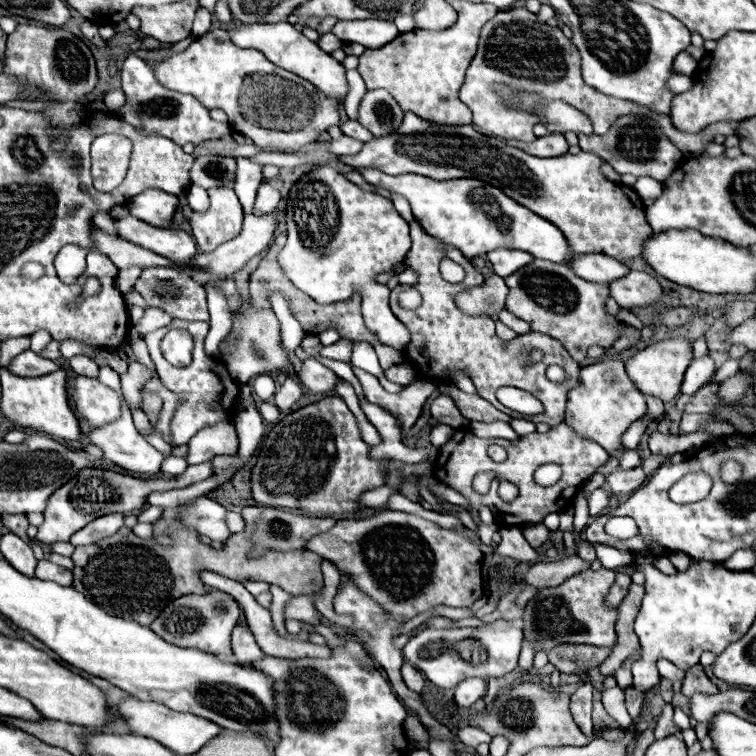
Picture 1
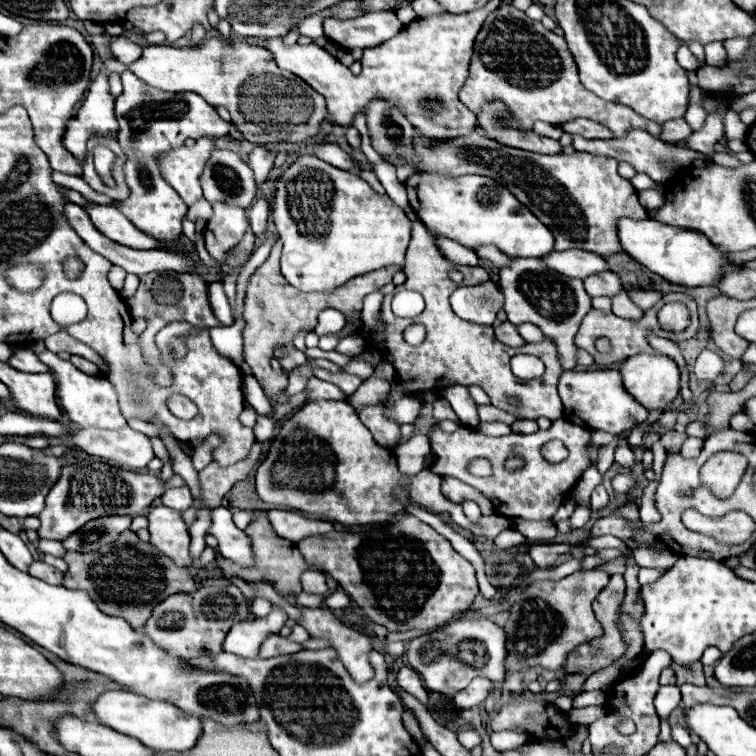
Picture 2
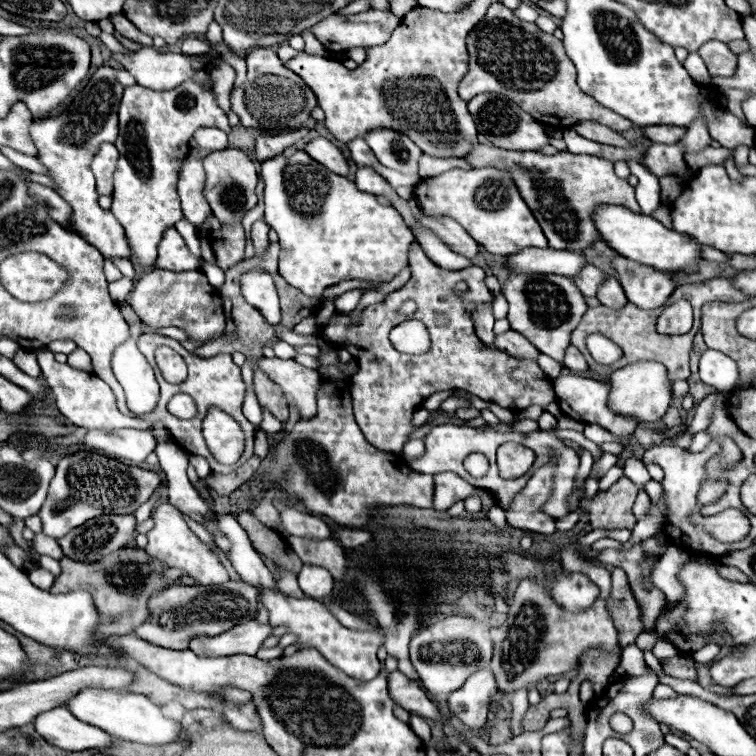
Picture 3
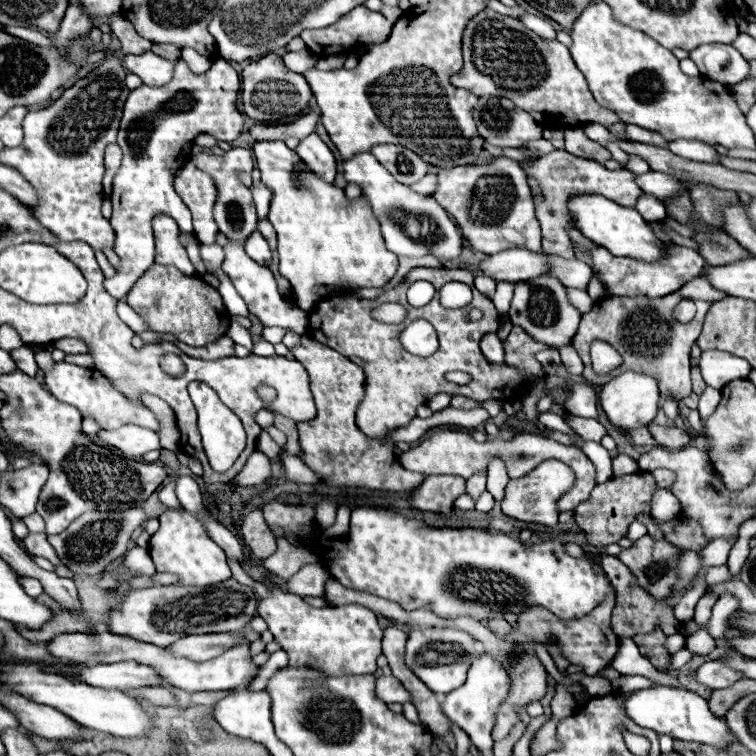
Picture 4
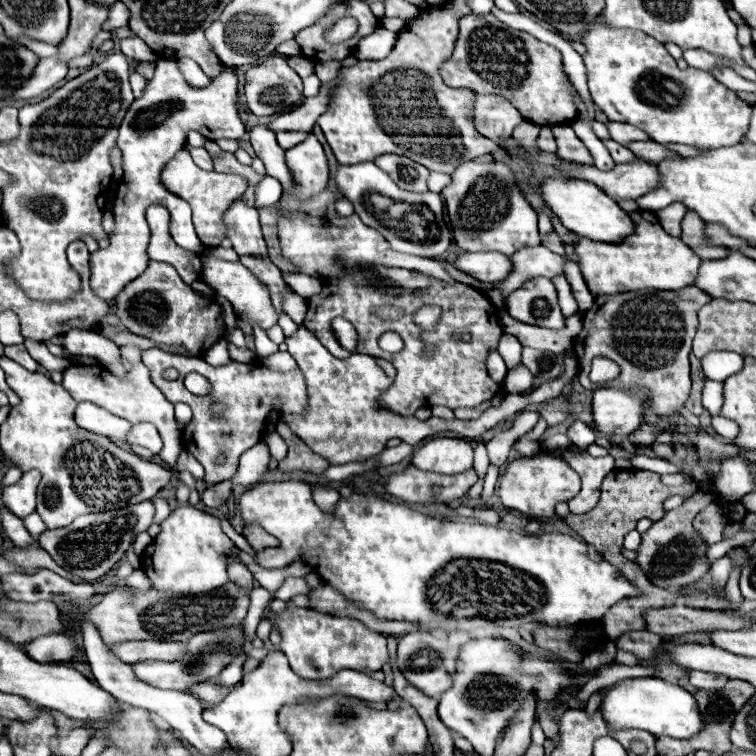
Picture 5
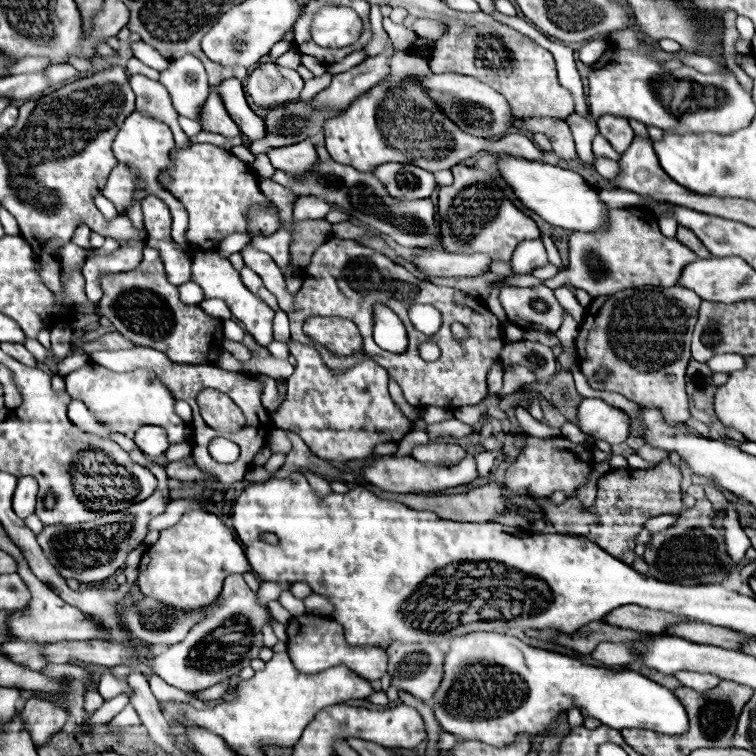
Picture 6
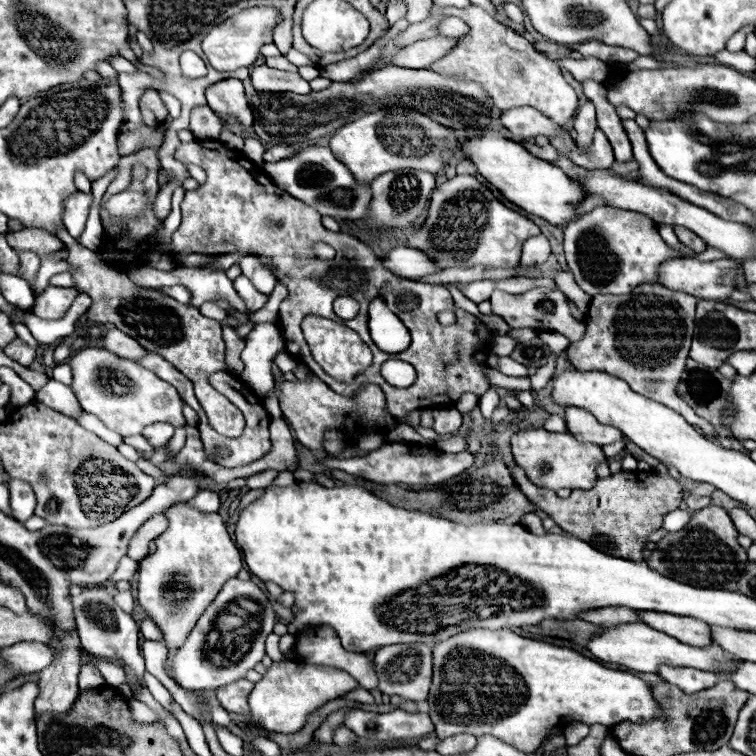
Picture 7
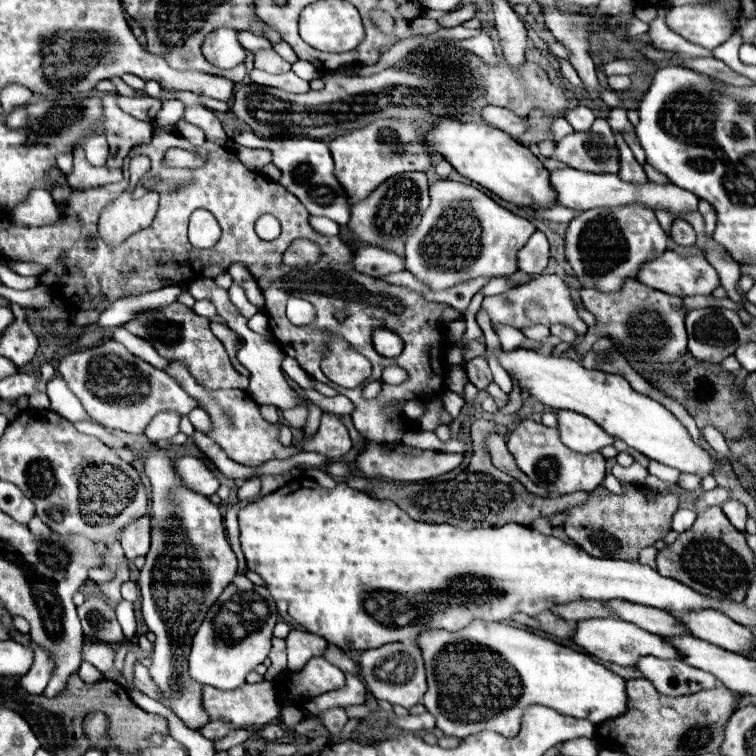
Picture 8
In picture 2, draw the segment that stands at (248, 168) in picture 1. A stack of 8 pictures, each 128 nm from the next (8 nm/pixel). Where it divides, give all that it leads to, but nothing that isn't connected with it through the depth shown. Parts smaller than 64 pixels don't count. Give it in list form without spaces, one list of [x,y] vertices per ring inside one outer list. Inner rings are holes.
[[[254,148],[248,156],[248,166],[254,174],[254,180],[256,180],[256,186],[264,184],[268,180],[268,174],[272,170],[272,164],[274,164],[274,154],[268,152],[266,148]]]

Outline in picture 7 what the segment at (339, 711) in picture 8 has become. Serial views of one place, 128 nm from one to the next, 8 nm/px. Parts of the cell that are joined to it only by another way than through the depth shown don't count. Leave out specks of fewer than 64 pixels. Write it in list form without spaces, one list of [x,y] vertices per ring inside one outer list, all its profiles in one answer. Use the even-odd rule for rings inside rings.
[[[340,726],[340,728],[334,732],[334,744],[342,746],[342,748],[350,748],[356,740],[358,740],[358,736],[352,734],[352,732],[350,732],[348,728],[344,728],[344,726]]]

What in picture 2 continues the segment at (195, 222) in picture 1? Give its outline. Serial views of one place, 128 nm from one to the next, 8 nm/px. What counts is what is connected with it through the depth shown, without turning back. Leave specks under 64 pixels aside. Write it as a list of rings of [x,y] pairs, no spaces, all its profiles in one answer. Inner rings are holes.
[[[214,202],[212,208],[214,214],[204,226],[204,242],[210,256],[220,258],[224,250],[232,250],[232,246],[242,240],[244,232],[248,230],[248,220],[246,210],[240,206]]]

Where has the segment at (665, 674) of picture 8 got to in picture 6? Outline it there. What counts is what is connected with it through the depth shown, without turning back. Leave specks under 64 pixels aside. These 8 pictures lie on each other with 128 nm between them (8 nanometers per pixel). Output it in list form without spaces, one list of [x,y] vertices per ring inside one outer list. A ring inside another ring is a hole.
[[[680,672],[680,674],[674,674],[684,686],[696,690],[696,692],[706,692],[706,690],[712,690],[714,686],[720,684],[720,678],[712,676],[712,674],[696,674],[696,672]]]

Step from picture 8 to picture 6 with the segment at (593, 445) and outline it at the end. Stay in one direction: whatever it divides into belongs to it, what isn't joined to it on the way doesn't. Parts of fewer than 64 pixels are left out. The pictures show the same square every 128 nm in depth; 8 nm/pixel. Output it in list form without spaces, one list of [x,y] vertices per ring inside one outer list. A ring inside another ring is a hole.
[[[584,398],[578,408],[580,430],[596,440],[606,440],[610,444],[626,442],[630,436],[628,424],[630,418],[620,408],[614,408],[600,398]]]

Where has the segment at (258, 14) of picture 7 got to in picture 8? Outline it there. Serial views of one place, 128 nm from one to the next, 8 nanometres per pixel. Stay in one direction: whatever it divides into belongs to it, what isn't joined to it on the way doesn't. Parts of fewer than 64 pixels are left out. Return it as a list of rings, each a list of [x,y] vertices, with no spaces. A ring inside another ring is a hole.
[[[218,28],[212,30],[204,44],[202,44],[202,52],[206,56],[206,60],[222,70],[230,70],[238,64],[242,64],[248,56],[248,50],[240,44],[238,40],[240,30],[236,28]]]

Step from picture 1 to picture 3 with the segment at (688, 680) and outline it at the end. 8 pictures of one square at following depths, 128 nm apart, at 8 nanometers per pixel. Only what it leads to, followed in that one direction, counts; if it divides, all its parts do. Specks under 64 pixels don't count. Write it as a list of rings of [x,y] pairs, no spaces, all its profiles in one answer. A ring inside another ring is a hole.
[[[674,656],[670,660],[666,660],[662,664],[662,668],[666,670],[668,676],[676,676],[676,678],[686,678],[686,680],[696,680],[696,668],[692,660],[684,660],[680,656]]]

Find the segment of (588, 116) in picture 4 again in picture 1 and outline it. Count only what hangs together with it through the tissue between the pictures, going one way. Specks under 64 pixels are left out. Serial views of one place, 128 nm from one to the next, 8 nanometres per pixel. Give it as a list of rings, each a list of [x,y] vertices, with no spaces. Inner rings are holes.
[[[512,8],[506,12],[498,12],[490,22],[484,24],[480,42],[478,42],[478,52],[470,68],[466,70],[466,82],[460,88],[460,100],[472,110],[473,124],[490,130],[492,136],[498,136],[504,140],[532,142],[536,139],[533,131],[536,122],[544,120],[534,113],[508,110],[500,102],[500,98],[496,98],[496,92],[492,90],[492,84],[496,82],[522,88],[522,90],[532,90],[544,98],[560,98],[568,102],[570,106],[590,116],[596,134],[606,134],[612,122],[624,114],[644,114],[644,116],[656,118],[660,126],[664,128],[664,134],[668,134],[668,138],[686,154],[702,154],[716,134],[724,134],[724,136],[734,134],[736,122],[710,124],[702,132],[686,134],[676,130],[670,116],[666,114],[656,114],[648,110],[646,106],[600,94],[598,90],[594,90],[582,80],[582,60],[580,60],[580,54],[576,52],[576,46],[562,34],[560,28],[550,28],[544,22],[538,22],[534,18],[536,14],[528,12],[526,8]]]

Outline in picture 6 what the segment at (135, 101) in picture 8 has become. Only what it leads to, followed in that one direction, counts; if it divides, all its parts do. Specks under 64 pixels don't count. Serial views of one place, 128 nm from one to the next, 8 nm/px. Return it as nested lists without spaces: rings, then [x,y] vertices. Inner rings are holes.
[[[132,76],[130,84],[136,92],[136,108],[144,110],[144,114],[152,118],[160,118],[162,122],[166,122],[174,132],[178,148],[190,148],[190,138],[178,124],[178,112],[172,106],[168,90],[160,82],[154,82],[146,76]]]

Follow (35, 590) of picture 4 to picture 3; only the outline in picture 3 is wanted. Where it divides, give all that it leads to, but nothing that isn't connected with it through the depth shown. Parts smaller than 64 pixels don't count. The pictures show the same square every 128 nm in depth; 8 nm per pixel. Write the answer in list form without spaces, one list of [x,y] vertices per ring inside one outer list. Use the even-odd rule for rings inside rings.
[[[42,566],[32,568],[32,570],[28,572],[28,577],[32,580],[32,584],[34,584],[34,586],[40,586],[42,590],[48,590],[48,588],[52,586],[52,582],[54,582],[52,572],[48,572],[48,570],[46,570],[46,568],[42,568]]]

